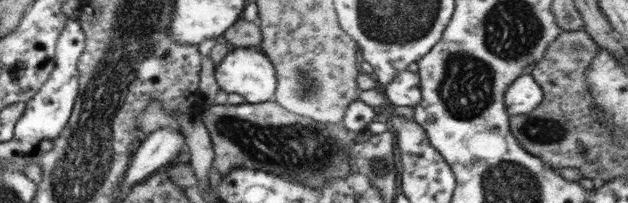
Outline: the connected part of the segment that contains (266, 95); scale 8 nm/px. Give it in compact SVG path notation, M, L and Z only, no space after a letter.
M252 47L230 48L230 51L215 68L215 81L218 88L226 93L238 93L244 97L244 103L265 104L276 92L277 78L272 61L258 49Z

